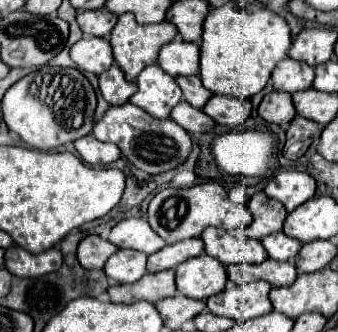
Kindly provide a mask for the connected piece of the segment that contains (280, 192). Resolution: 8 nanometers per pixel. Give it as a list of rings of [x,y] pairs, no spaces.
[[[281,172],[269,180],[265,194],[279,200],[291,212],[315,196],[315,180],[305,172]]]

